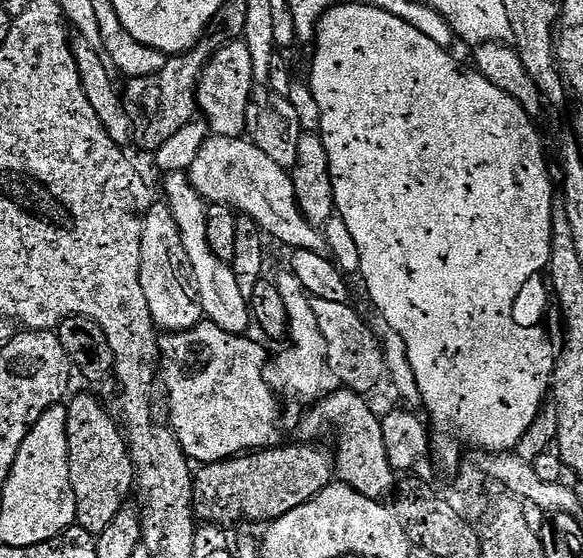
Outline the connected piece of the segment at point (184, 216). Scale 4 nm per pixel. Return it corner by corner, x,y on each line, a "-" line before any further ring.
171,172
165,177
165,203
169,204
176,218
176,226
180,230
180,238
184,242
184,250
188,254
188,262
192,262
192,270
198,287
198,297
202,303
203,317
209,323
220,326
220,330
228,330
233,336
241,336
252,324
251,309
246,297
240,294
239,283
233,274
231,265
221,260
212,250
208,242
208,226
206,225
207,201
202,199
192,186
186,172

